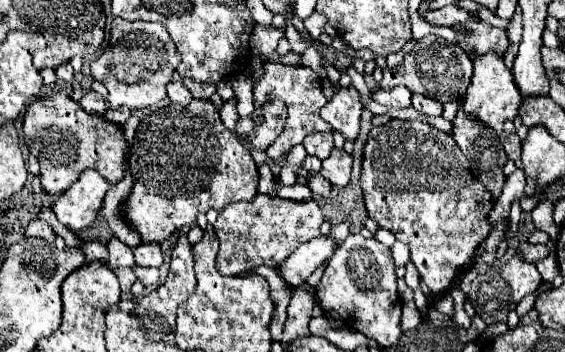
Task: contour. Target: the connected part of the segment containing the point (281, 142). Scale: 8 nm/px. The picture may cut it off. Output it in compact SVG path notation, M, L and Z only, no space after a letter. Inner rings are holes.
M265 64L265 74L261 78L261 82L255 86L255 106L261 106L267 100L267 94L275 94L275 98L283 98L283 102L287 104L287 122L283 126L283 134L279 134L279 138L267 148L267 156L271 160L281 160L291 146L301 144L303 138L311 132L331 132L331 126L327 126L327 122L323 122L323 118L319 116L321 106L327 102L327 98L323 96L321 90L321 80L319 76L307 68L307 66L283 66L283 64Z

